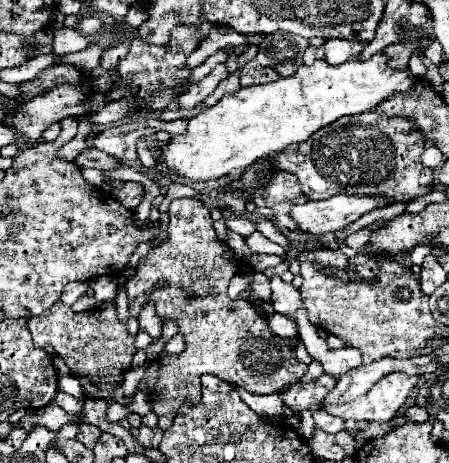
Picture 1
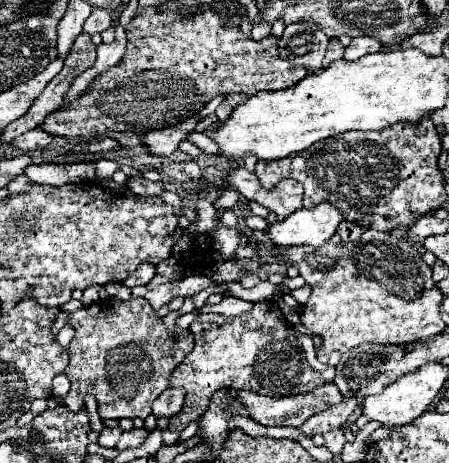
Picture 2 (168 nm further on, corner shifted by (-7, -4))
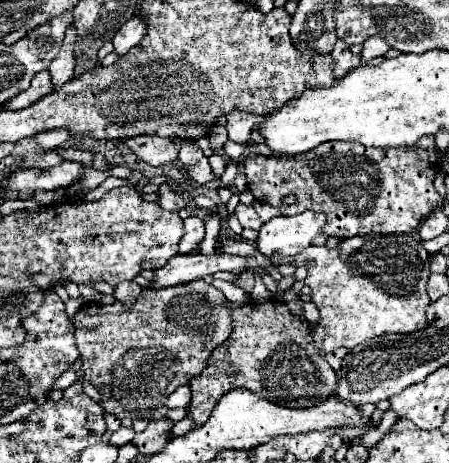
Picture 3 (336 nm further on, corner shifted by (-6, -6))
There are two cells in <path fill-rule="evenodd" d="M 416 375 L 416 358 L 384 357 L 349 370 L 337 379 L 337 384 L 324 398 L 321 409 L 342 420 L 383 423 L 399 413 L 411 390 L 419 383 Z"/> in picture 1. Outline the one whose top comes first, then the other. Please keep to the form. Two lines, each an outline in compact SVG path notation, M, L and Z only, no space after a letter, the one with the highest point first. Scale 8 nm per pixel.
M384 357L349 370L337 379L337 384L324 398L323 404L350 402L363 396L376 382L390 373L416 375L416 358Z
M396 372L390 373L376 382L372 388L368 390L363 396L355 398L350 402L339 404L323 404L321 409L325 410L332 416L338 416L342 420L356 420L356 422L368 422L368 423L383 423L391 421L391 418L399 413L400 407L404 405L411 390L415 388L415 385L419 383L420 376L414 375L412 377L407 376L404 373Z

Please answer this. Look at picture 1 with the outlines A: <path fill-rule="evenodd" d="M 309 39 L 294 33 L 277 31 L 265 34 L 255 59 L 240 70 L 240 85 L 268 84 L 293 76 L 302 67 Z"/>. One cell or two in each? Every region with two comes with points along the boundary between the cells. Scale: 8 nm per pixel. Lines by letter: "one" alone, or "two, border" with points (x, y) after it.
A: two, border (255, 59), (258, 63), (271, 67), (280, 76)

